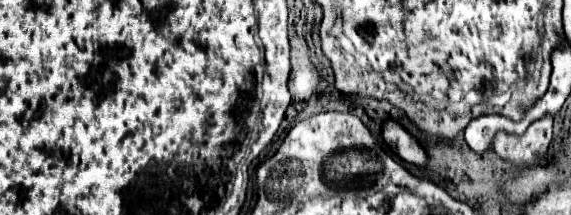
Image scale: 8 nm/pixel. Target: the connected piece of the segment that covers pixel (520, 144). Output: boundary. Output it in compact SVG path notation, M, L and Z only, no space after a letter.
M544 116L528 126L522 136L496 134L494 152L512 166L536 166L542 162L552 142L552 116Z

